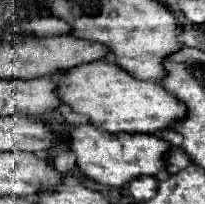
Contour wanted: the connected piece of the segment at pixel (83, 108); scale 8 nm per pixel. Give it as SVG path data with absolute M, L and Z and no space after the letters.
M98 60L66 70L58 80L58 96L74 112L88 116L94 126L108 132L156 134L178 124L188 112L184 102L170 94L160 82L136 80L132 74L108 60Z

